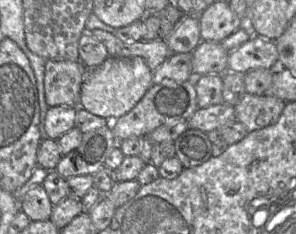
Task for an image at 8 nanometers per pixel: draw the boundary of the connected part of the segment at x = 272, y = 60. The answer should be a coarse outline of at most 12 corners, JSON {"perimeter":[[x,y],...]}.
{"perimeter":[[253,35],[228,55],[228,71],[279,68],[274,40]]}

